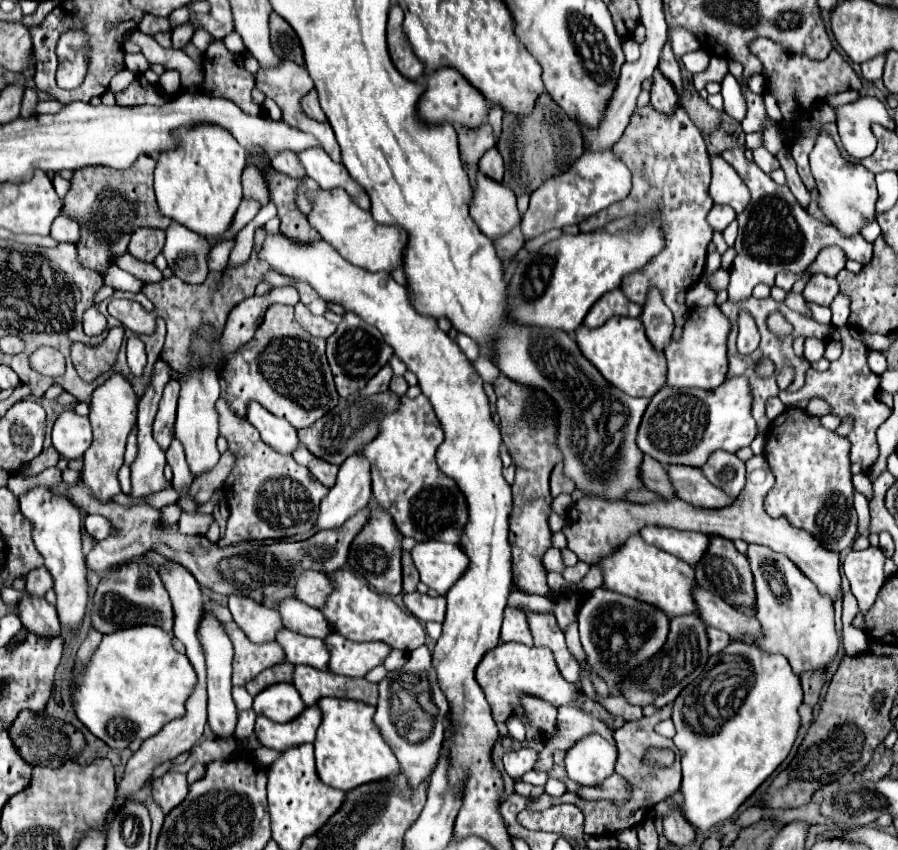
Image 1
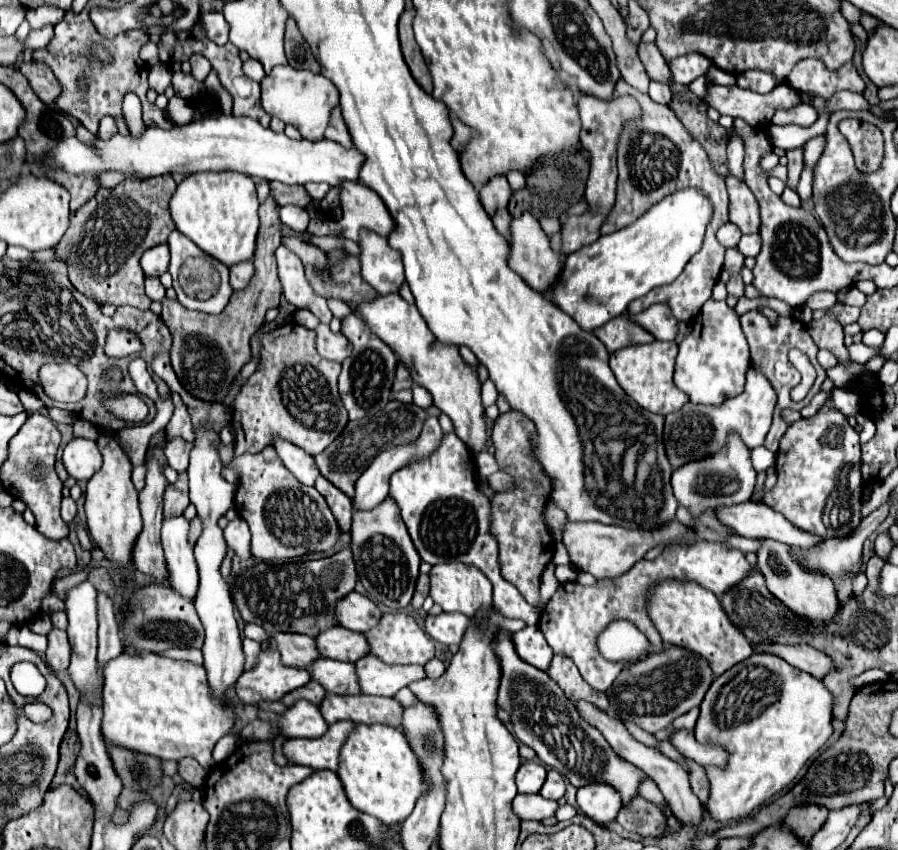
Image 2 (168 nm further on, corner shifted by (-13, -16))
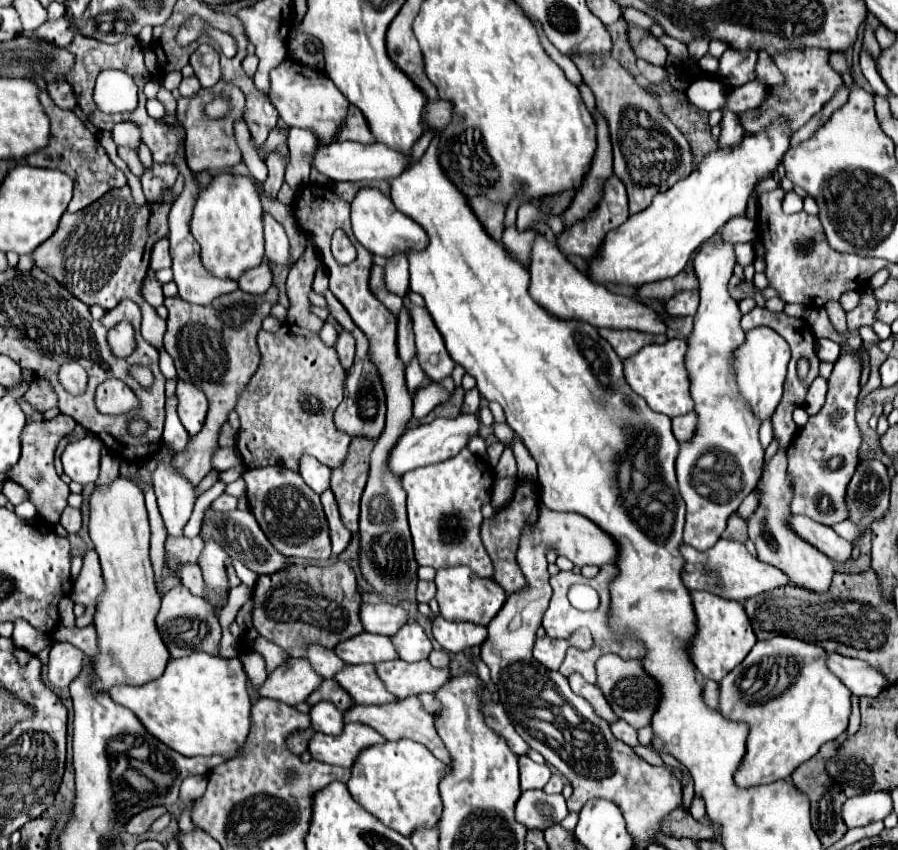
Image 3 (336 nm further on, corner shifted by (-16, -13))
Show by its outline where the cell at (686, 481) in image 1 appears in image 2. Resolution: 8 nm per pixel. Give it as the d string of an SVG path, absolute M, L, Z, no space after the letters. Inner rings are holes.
M749 500L743 504L715 508L715 514L721 524L747 538L773 538L797 548L811 548L821 542L821 538L789 524L789 520L763 502Z

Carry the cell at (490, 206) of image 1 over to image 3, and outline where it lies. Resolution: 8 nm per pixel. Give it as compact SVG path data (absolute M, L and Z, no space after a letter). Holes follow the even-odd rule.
M542 235L536 237L536 243L532 247L532 263L530 263L530 297L550 311L554 317L560 317L562 321L588 321L596 329L600 327L612 327L612 329L636 329L636 331L648 331L648 333L666 333L666 325L658 319L658 315L624 295L614 295L606 287L592 283L586 275L582 275L562 253L556 245L548 243Z

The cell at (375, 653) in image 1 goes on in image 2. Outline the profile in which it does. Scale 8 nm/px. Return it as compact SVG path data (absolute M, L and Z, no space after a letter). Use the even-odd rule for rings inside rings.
M367 654L355 662L361 694L393 696L397 690L413 680L425 676L423 666L389 666L379 658Z

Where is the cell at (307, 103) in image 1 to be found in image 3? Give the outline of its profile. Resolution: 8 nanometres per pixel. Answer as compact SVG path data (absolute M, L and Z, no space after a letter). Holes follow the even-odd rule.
M350 105L346 125L340 133L340 141L358 141L358 143L374 143L376 139L372 137L372 131L368 129L368 123L364 121L364 115L360 109Z

